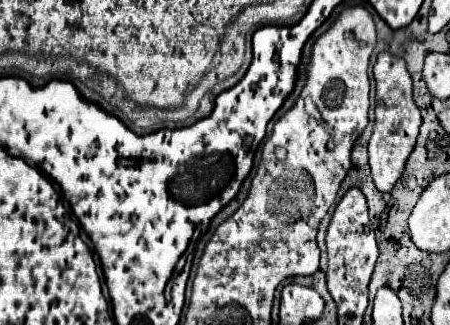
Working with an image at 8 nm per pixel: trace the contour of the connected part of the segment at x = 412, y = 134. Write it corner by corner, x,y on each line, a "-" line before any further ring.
379,53
373,65
373,75
377,83
377,97
375,97
375,127
369,141
369,167
377,189
389,193
397,179
401,177
407,157
415,149
415,139
421,127
421,111
413,101
413,81
407,71
405,59
391,53

